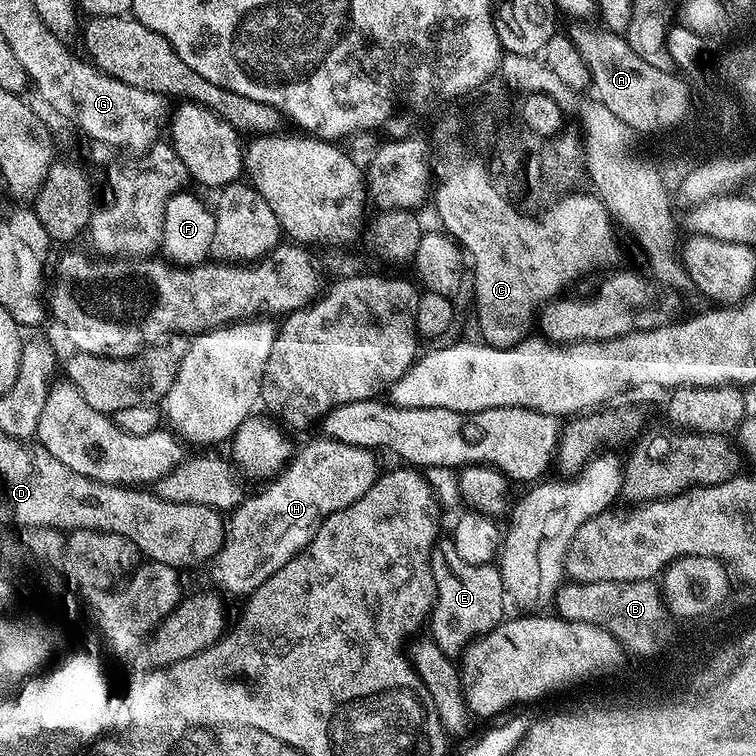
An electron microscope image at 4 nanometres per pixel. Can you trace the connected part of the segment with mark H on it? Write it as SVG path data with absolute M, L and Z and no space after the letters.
M316 438L313 444L308 444L304 449L297 451L293 455L290 463L275 477L276 480L269 488L264 489L258 493L257 496L249 495L245 499L243 504L238 505L231 513L230 519L226 524L226 535L224 537L224 547L221 548L215 558L210 561L210 569L212 568L212 580L221 588L224 592L233 592L236 596L241 598L247 598L252 595L253 592L258 590L258 586L262 586L268 579L273 576L278 570L282 570L282 566L286 566L286 562L293 560L299 552L304 551L308 544L314 538L314 534L322 526L322 522L330 514L334 514L338 510L350 507L354 502L358 502L364 494L376 485L378 479L378 471L376 472L376 460L371 451L367 448L355 448L349 444L343 444L342 442L334 442L333 440L325 440L323 438Z

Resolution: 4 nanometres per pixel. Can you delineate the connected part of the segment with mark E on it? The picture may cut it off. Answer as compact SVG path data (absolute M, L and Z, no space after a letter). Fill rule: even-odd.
M440 538L432 550L432 573L436 583L436 604L430 617L430 628L432 624L433 633L448 632L447 639L453 644L468 644L474 634L489 632L491 628L504 623L506 589L504 579L500 577L500 569L495 563L466 562L466 558L458 554L456 543L451 538Z

